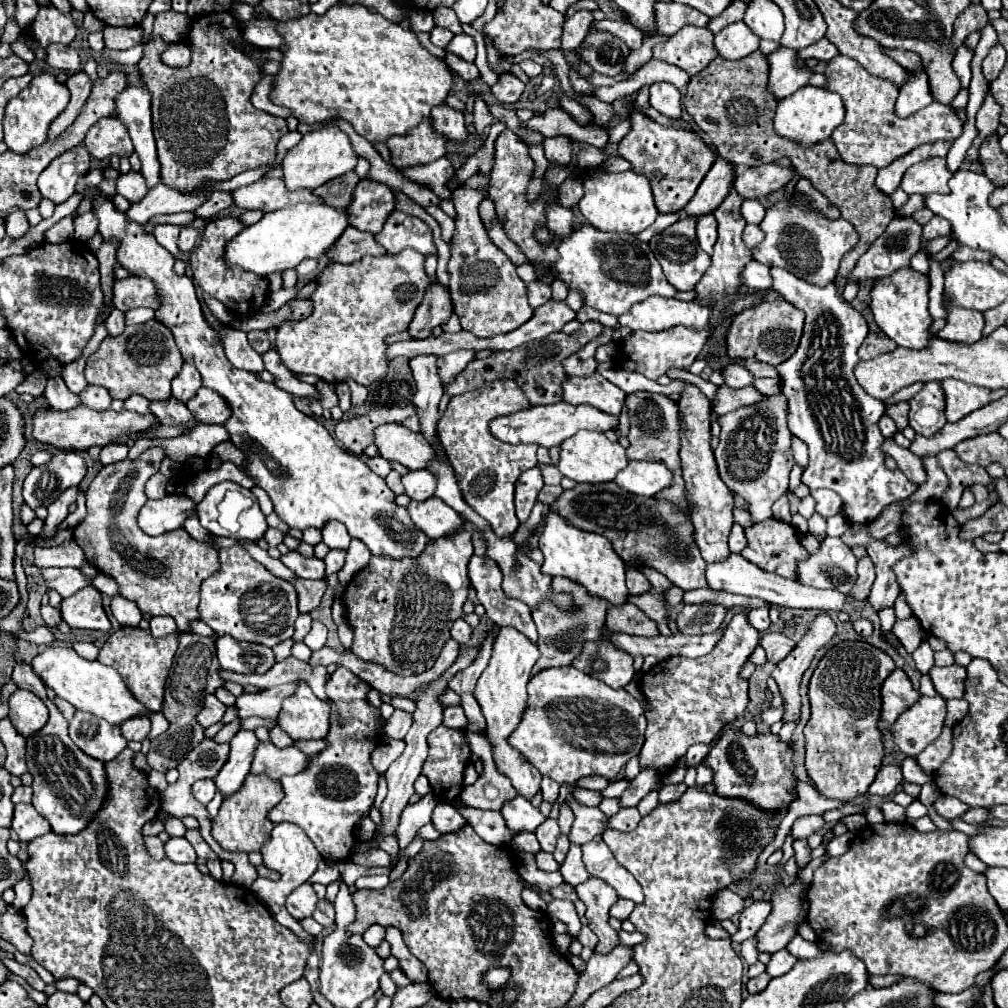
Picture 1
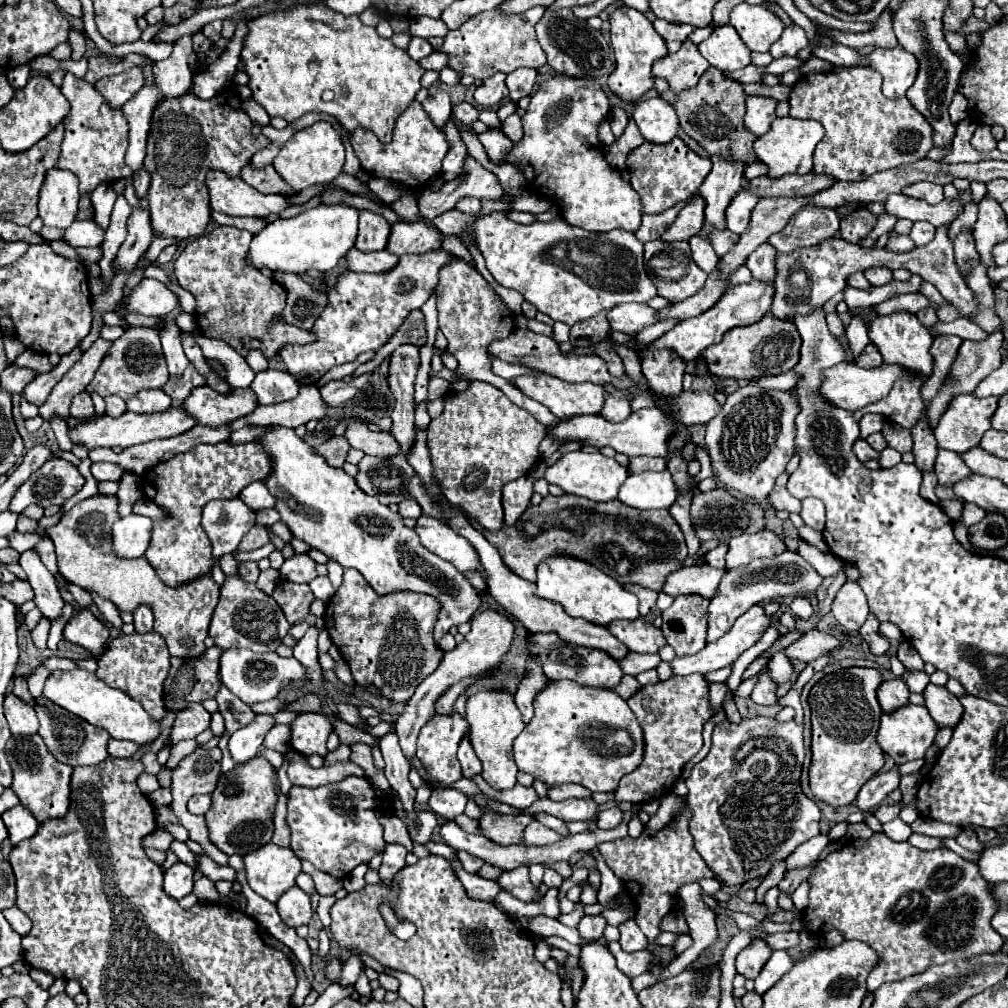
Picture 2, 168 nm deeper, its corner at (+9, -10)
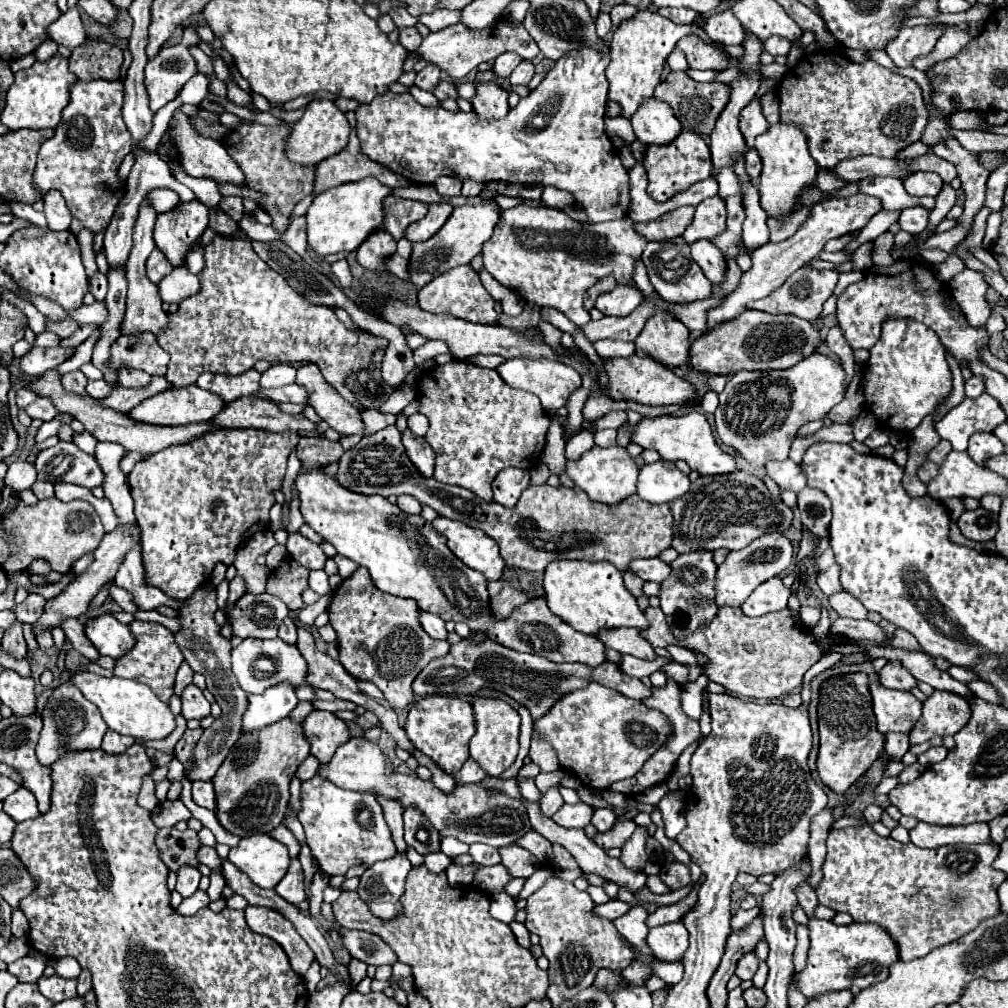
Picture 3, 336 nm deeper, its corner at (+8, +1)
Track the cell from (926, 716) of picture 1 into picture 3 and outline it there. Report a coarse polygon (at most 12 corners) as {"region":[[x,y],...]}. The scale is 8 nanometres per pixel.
{"region":[[870,683],[880,733],[910,733],[922,703]]}

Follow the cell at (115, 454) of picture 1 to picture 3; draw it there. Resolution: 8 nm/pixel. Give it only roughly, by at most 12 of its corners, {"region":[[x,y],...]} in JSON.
{"region":[[86,430],[74,433],[73,441],[84,452],[94,456],[98,441]]}

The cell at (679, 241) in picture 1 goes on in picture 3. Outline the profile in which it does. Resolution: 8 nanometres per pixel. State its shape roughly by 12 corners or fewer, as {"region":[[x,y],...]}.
{"region":[[682,237],[648,243],[642,261],[668,303],[708,299],[712,285]]}

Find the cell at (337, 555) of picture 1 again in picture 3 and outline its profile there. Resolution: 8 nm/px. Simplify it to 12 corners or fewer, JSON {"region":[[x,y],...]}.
{"region":[[310,571],[310,589],[318,595],[330,593],[328,575]]}

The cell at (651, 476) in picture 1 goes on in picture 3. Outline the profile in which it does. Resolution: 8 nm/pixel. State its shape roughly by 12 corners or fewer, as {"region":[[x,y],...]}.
{"region":[[672,463],[640,469],[638,495],[650,503],[684,497],[690,479]]}

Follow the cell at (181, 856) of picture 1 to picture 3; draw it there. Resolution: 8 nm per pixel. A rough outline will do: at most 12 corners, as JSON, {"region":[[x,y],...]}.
{"region":[[180,869],[176,891],[186,899],[198,891],[200,871]]}

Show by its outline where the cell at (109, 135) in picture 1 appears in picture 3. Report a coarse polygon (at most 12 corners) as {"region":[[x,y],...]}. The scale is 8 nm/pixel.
{"region":[[76,81],[34,187],[104,231],[132,149],[122,81]]}

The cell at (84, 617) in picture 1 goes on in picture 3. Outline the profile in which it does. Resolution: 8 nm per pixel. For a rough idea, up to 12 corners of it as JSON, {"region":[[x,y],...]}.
{"region":[[114,615],[86,625],[100,655],[120,659],[134,647],[130,625]]}

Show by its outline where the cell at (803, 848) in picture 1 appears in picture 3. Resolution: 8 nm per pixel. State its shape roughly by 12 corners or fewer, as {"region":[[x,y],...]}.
{"region":[[798,889],[810,917],[810,999],[858,993],[888,977],[898,945],[876,923],[816,919],[814,889]]}

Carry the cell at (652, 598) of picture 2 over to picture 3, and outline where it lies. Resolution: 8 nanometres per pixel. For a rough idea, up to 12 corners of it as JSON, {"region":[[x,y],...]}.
{"region":[[624,573],[624,585],[634,595],[642,593],[642,579],[634,573]]}

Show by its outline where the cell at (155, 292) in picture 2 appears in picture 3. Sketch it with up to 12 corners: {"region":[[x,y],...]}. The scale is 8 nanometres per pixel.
{"region":[[174,269],[158,285],[166,303],[180,303],[200,291],[200,279]]}

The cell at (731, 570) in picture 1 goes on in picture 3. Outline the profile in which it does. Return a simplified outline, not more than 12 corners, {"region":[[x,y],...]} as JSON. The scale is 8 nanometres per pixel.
{"region":[[634,559],[628,571],[644,581],[660,583],[670,565],[656,559]]}

